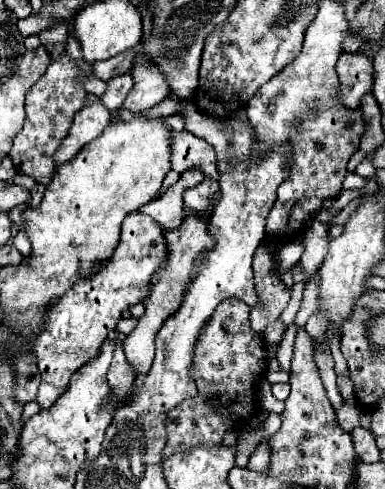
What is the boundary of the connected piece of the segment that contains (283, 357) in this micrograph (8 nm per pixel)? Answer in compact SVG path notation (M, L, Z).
M292 322L290 326L288 326L288 330L286 330L286 334L284 334L284 340L282 340L282 344L280 344L280 348L278 348L278 354L276 354L276 358L278 358L278 362L280 362L280 366L282 366L282 370L290 370L290 358L292 358L292 342L294 342L294 336L296 336L296 324Z

